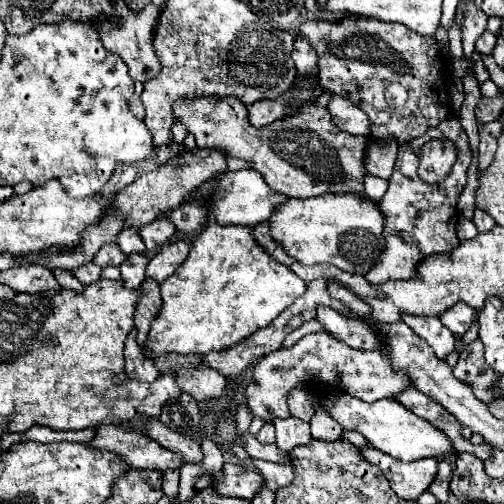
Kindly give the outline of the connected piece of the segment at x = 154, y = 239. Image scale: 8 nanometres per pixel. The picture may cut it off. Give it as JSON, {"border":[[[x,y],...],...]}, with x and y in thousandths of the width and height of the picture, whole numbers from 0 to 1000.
{"border":[[[321,433],[317,437],[306,437],[302,444],[290,444],[286,452],[274,456],[274,464],[286,476],[294,500],[306,500],[321,484],[329,484],[345,468],[345,460],[349,460],[345,444],[337,437],[321,437]]]}

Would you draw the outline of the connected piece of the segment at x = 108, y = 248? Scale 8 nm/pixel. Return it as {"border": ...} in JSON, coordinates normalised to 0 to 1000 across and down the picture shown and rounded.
{"border":[[[210,484],[206,492],[198,492],[198,500],[190,500],[183,520],[210,532],[210,528],[234,528],[246,516],[250,508],[238,500],[238,492],[230,492],[230,484]]]}

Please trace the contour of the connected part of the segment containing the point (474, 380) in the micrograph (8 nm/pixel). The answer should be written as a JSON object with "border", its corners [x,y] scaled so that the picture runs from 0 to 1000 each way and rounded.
{"border":[[[940,675],[933,687],[925,687],[901,726],[901,746],[925,762],[937,766],[940,782],[956,798],[980,794],[980,786],[968,778],[968,766],[976,766],[976,754],[984,754],[984,738],[960,722],[960,687],[952,675]]]}

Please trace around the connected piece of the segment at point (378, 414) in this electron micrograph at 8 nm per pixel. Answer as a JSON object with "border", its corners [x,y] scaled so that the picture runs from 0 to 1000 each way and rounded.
{"border":[[[671,782],[671,786],[659,786],[659,798],[651,794],[651,802],[639,802],[639,810],[647,810],[651,821],[679,849],[714,857],[742,889],[750,889],[790,913],[817,917],[817,913],[833,913],[833,909],[877,909],[877,905],[905,901],[905,889],[901,889],[897,873],[881,861],[881,853],[873,853],[861,841],[853,841],[849,833],[825,825],[813,810],[806,810],[798,798],[790,798],[782,790],[722,798],[714,790],[690,786],[690,782]]]}

